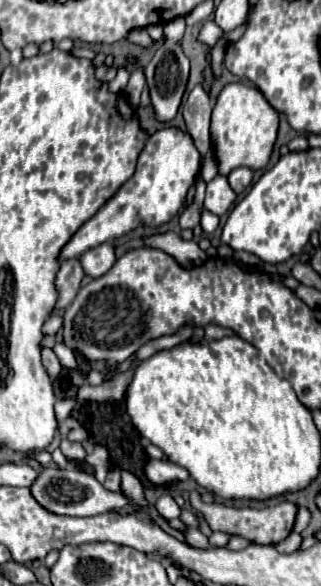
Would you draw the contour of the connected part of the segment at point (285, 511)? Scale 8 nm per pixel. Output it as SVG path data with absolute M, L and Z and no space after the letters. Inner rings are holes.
M191 492L189 498L191 506L195 508L195 512L209 524L211 530L219 530L219 532L227 532L227 534L237 534L243 536L249 542L255 544L277 544L281 540L285 540L293 528L295 522L295 512L297 506L291 502L281 502L277 506L271 508L263 508L263 510L255 510L255 508L233 508L233 506L223 506L223 504L205 504L197 492Z

